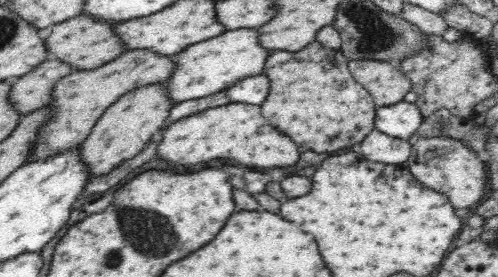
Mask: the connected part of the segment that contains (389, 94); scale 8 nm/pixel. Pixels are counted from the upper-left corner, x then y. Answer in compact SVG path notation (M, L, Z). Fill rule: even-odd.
M349 60L348 67L354 80L369 91L377 107L397 104L412 90L410 79L393 62Z

